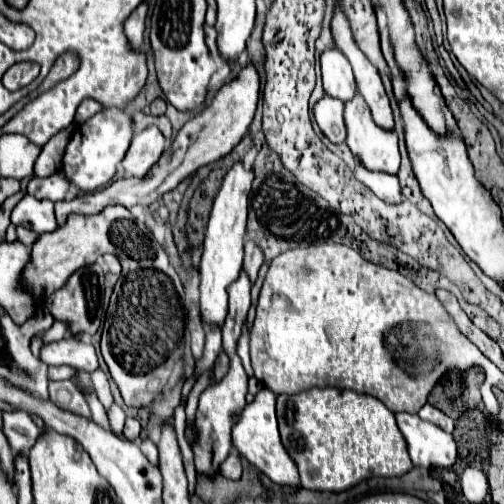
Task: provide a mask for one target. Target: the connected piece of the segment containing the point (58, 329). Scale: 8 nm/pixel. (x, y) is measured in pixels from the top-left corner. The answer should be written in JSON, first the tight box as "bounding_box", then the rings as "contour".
{"bounding_box":[44,319,68,343],"contour":[[[54,319],[54,325],[44,333],[44,343],[58,341],[58,339],[62,339],[62,337],[66,337],[66,335],[68,335],[68,323]]]}

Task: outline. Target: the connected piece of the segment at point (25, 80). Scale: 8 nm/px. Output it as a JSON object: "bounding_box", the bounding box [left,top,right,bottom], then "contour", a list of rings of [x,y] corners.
{"bounding_box":[4,61,40,91],"contour":[[[24,61],[24,63],[16,63],[12,65],[6,73],[4,73],[4,85],[10,91],[18,91],[24,85],[28,85],[30,81],[34,81],[40,73],[40,67],[32,61]]]}

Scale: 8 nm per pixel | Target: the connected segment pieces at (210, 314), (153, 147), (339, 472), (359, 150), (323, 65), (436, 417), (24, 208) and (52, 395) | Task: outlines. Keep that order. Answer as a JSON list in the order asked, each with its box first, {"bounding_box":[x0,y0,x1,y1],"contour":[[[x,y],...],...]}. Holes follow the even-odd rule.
[{"bounding_box":[200,161,254,325],"contour":[[[242,161],[234,163],[224,181],[222,187],[214,199],[210,221],[206,227],[204,237],[204,253],[200,261],[200,313],[204,319],[204,325],[222,325],[222,319],[226,317],[226,303],[228,303],[228,285],[238,279],[242,257],[244,257],[244,233],[246,233],[246,213],[248,213],[248,193],[254,179],[254,171],[246,169]]]},{"bounding_box":[122,125,166,177],"contour":[[[154,125],[136,133],[122,161],[124,169],[134,177],[144,177],[152,169],[152,165],[160,159],[164,145],[166,145],[166,139],[160,133],[160,129]]]},{"bounding_box":[276,387,412,493],"contour":[[[312,387],[296,395],[278,395],[276,415],[282,445],[294,459],[304,489],[338,493],[358,485],[368,475],[400,477],[412,469],[394,413],[372,395]],[[308,469],[316,469],[318,477],[308,477]]]},{"bounding_box":[344,109,400,173],"contour":[[[346,109],[344,113],[346,123],[346,145],[354,155],[360,157],[360,161],[370,171],[388,171],[398,173],[400,167],[400,151],[398,145],[392,139],[392,145],[386,145],[384,139],[378,139],[378,129],[374,129],[374,121],[360,119],[354,121],[354,111]]]},{"bounding_box":[320,47,356,101],"contour":[[[336,47],[326,49],[320,55],[320,69],[322,69],[322,81],[324,91],[340,101],[348,101],[348,97],[354,97],[356,85],[354,75],[350,69],[350,63],[342,53],[338,53]]]},{"bounding_box":[418,403,454,433],"contour":[[[426,403],[426,405],[418,411],[418,415],[420,415],[422,419],[426,419],[426,421],[430,421],[430,423],[442,427],[442,429],[446,429],[448,433],[452,433],[452,429],[454,429],[454,421],[452,421],[448,415],[444,415],[438,407],[430,405],[430,403]]]},{"bounding_box":[12,195,56,233],"contour":[[[26,195],[12,211],[12,223],[14,225],[22,225],[26,229],[40,233],[52,231],[56,225],[56,217],[54,217],[54,203],[46,201],[46,199],[36,199]]]},{"bounding_box":[48,381,92,419],"contour":[[[49,381],[48,392],[50,401],[56,403],[56,407],[88,419],[92,417],[86,399],[72,381]]]}]

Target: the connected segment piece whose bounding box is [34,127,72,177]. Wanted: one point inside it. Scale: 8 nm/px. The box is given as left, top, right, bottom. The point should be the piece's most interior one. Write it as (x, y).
(50, 158)

